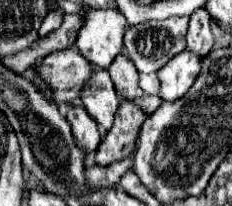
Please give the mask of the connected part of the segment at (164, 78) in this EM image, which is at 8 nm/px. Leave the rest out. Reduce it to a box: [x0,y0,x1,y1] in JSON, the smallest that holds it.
[158,50,200,102]

